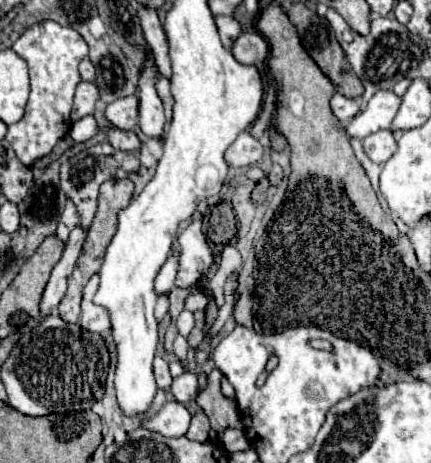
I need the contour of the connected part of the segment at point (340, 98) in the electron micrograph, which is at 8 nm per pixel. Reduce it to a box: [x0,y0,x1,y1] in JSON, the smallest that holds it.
[330,93,360,121]

